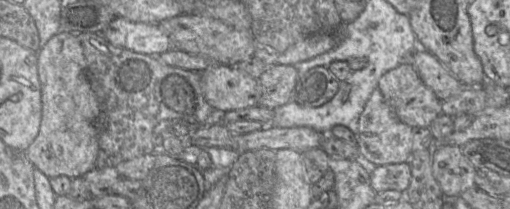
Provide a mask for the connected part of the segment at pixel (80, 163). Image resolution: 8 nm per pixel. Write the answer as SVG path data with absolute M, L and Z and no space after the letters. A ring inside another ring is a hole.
M60 31L54 35L37 53L38 77L41 84L42 119L37 137L26 150L28 159L49 178L68 176L71 179L83 177L95 168L98 155L97 119L100 104L86 70L83 47L76 34Z

